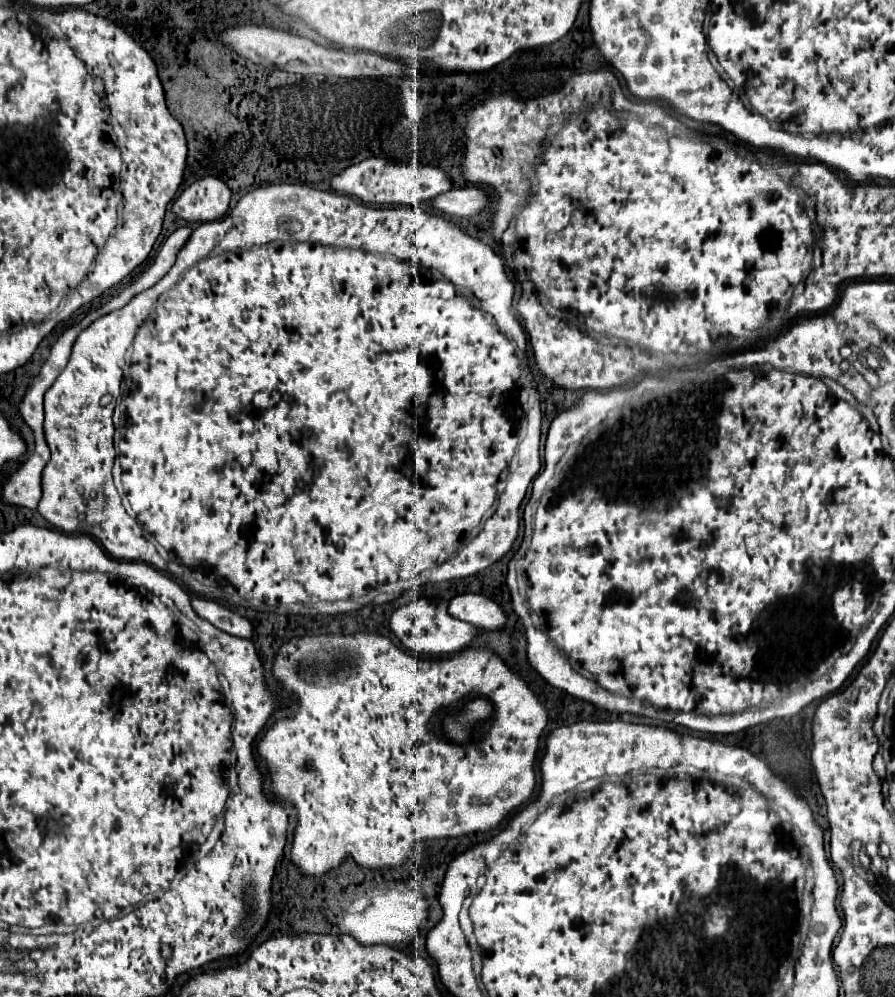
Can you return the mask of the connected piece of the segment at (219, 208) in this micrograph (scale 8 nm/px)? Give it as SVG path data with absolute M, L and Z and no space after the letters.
M200 179L182 191L172 211L188 223L216 221L228 211L230 197L232 191L220 179Z

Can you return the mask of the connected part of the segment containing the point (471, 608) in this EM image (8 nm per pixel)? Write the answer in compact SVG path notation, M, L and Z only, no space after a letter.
M464 593L454 597L450 601L448 613L480 629L500 629L506 623L506 615L500 605L496 605L492 599L484 595L474 595L474 593Z

